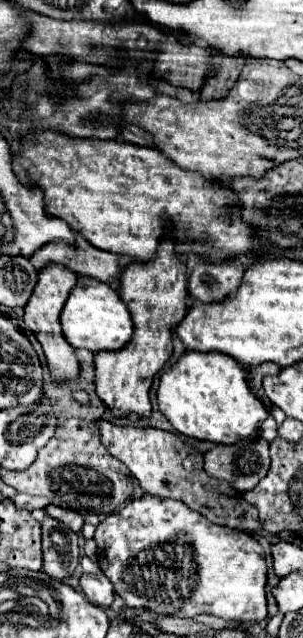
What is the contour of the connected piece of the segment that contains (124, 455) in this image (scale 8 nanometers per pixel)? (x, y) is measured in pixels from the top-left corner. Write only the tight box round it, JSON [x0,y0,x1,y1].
[95,421,261,533]

